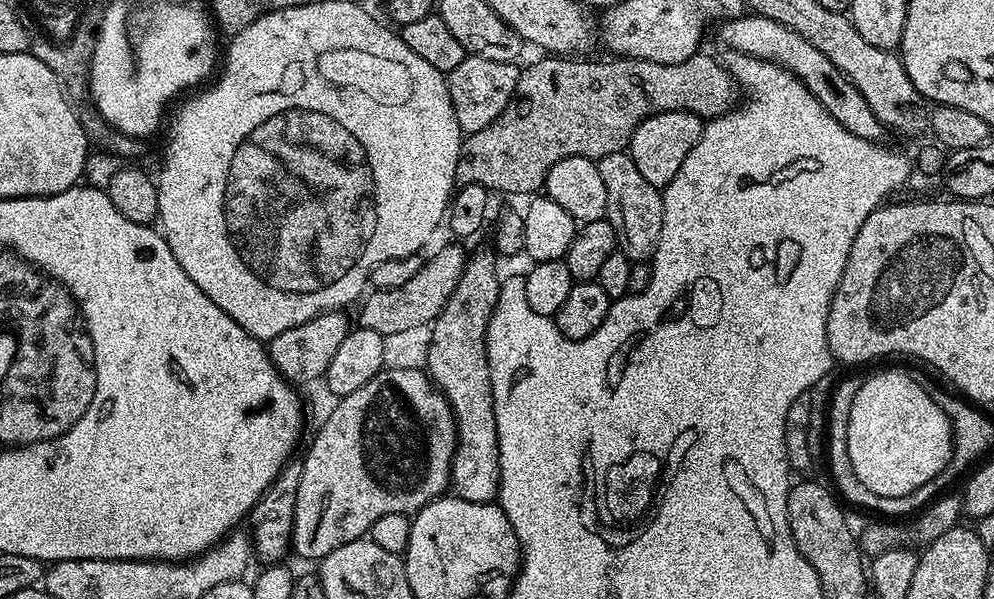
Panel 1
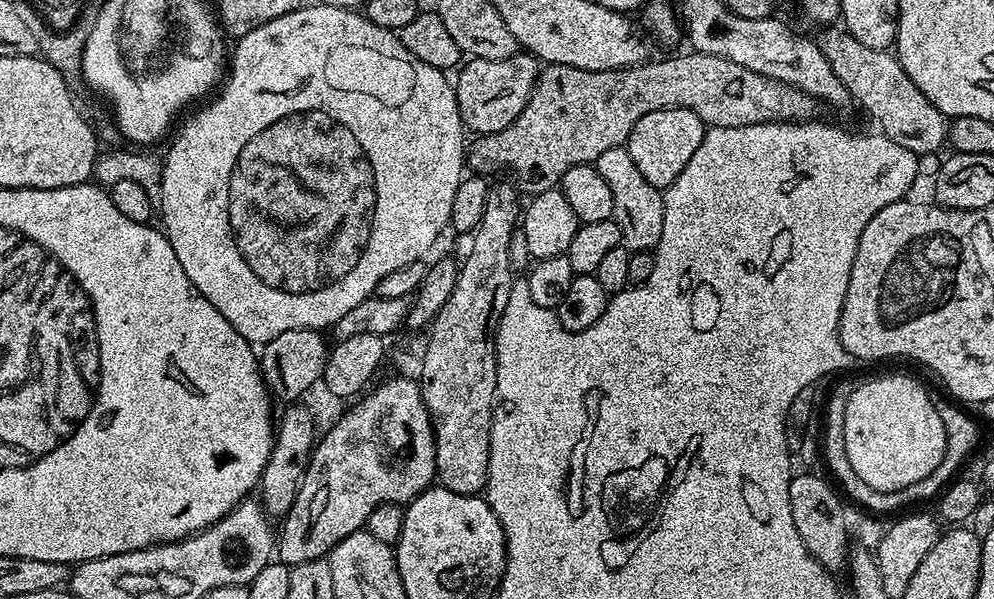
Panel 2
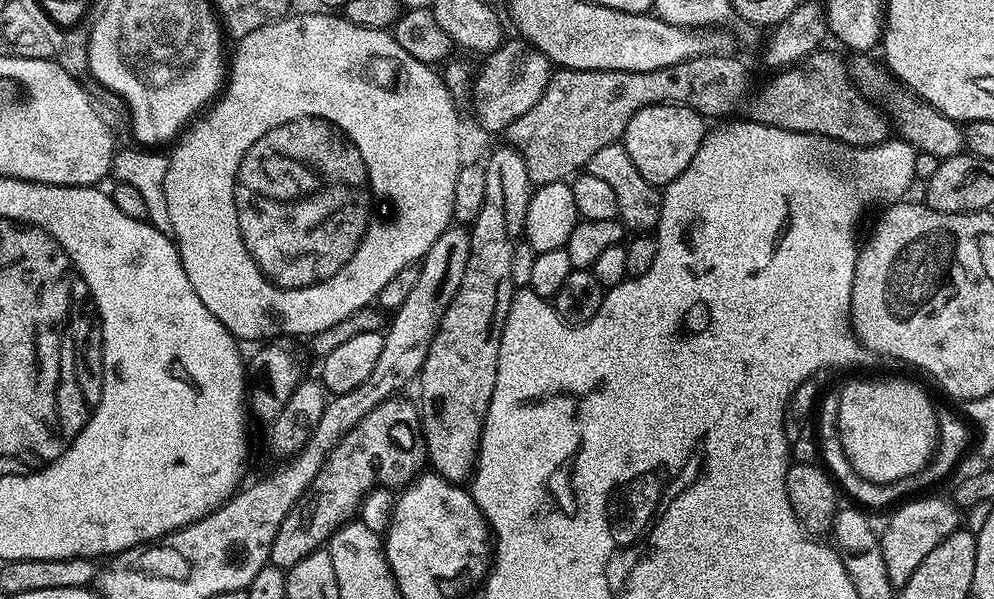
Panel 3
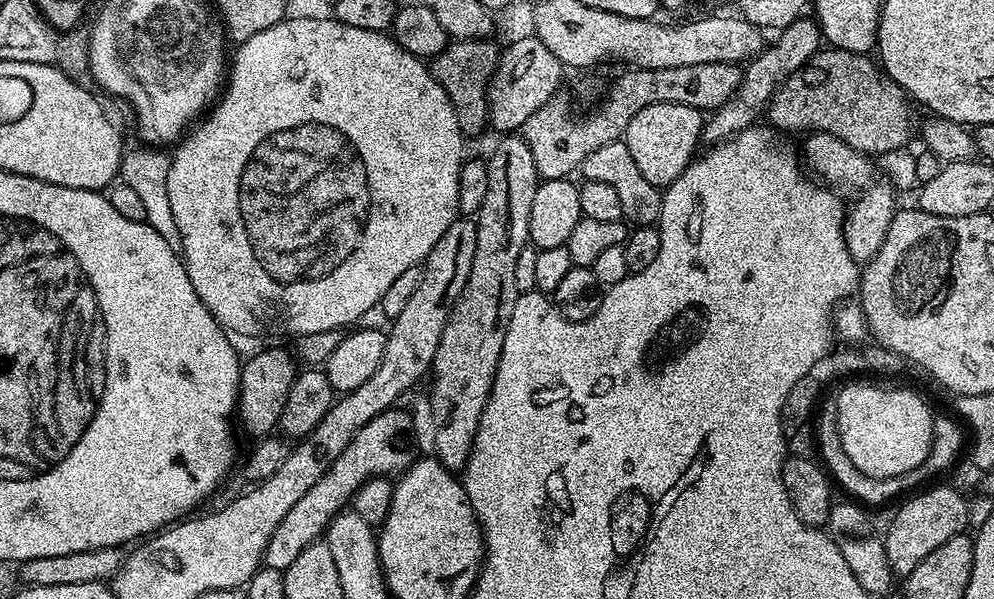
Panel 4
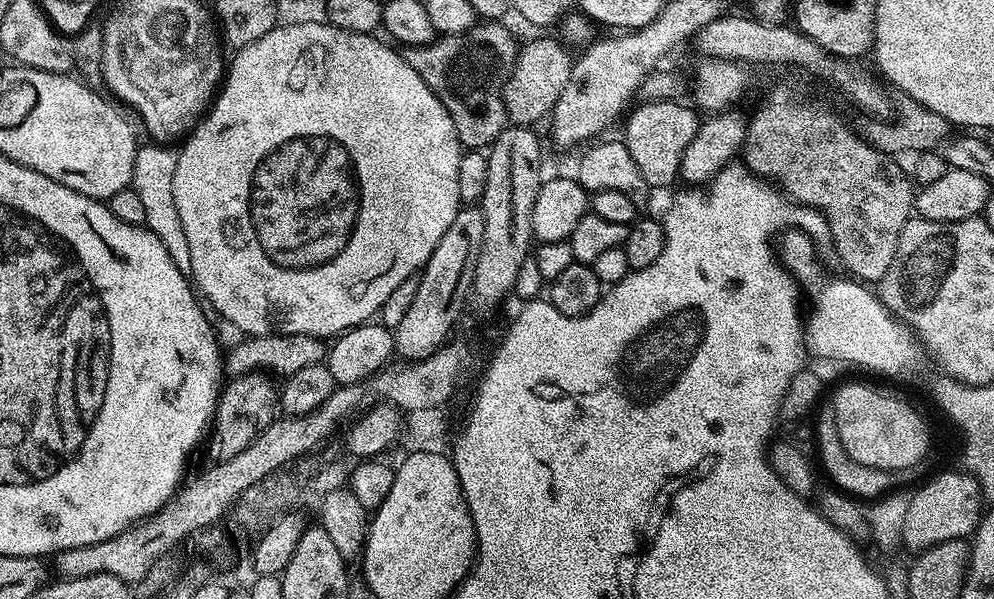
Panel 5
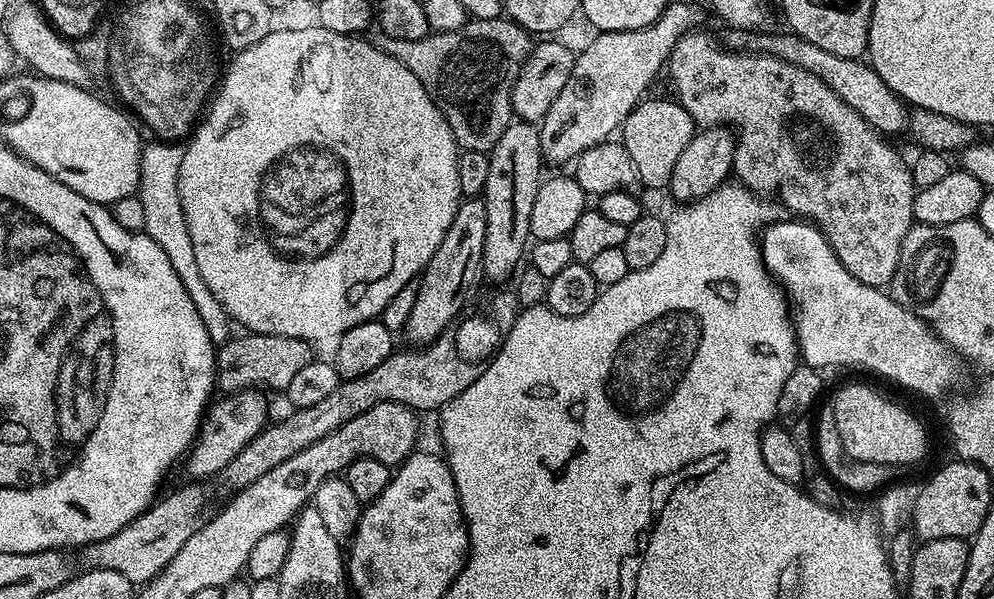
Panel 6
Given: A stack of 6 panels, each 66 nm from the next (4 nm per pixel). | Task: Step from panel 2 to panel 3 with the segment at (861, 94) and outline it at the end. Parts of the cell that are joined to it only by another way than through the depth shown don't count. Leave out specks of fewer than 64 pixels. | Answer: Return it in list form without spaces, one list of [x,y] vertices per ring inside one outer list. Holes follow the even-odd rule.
[[[872,64],[861,66],[860,80],[861,85],[876,84],[872,88],[873,93],[871,92],[871,95],[873,97],[881,96],[884,99],[884,104],[882,103],[883,111],[886,113],[891,127],[895,131],[896,128],[900,131],[899,139],[903,143],[909,144],[917,152],[934,154],[940,161],[948,160],[951,156],[961,155],[964,148],[964,134],[961,125],[957,121],[946,118],[946,114],[942,114],[934,106],[926,103],[925,100],[917,98],[907,88],[897,83],[895,79],[888,78],[885,84],[880,84],[883,82],[884,76]]]

